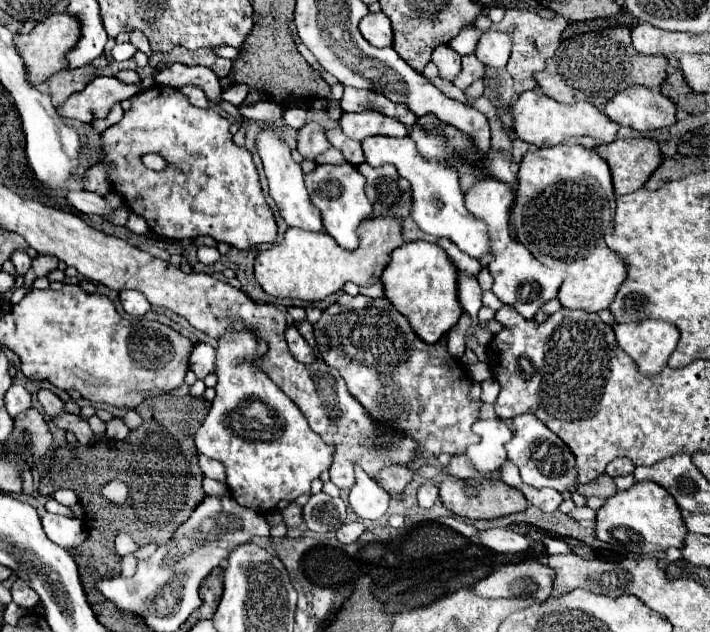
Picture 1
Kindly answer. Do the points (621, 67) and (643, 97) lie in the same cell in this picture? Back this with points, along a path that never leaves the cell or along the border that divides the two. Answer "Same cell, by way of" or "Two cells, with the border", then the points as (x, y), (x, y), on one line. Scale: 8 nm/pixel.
Two cells, with the border (602, 109), (616, 93), (628, 87), (639, 85), (653, 90), (659, 89)

